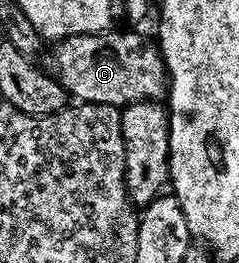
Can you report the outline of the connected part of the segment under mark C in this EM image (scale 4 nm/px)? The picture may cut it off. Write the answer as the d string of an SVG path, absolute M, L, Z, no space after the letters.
M112 29L98 31L92 35L70 35L68 39L60 39L51 51L50 74L67 91L72 100L79 103L104 103L120 109L128 103L136 103L142 99L162 100L169 91L167 66L163 64L163 54L158 46L151 43L135 29Z

